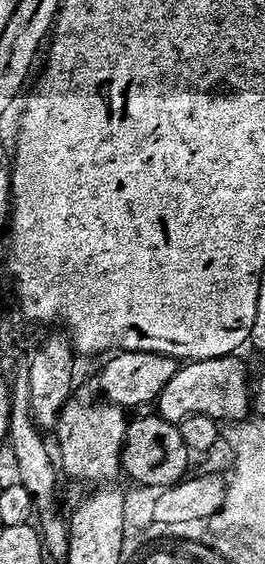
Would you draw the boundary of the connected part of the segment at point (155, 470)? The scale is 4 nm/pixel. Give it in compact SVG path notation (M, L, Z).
M156 412L132 419L125 433L121 449L121 470L129 478L134 478L141 486L164 488L173 486L186 477L191 452L183 444L180 425L163 420Z

